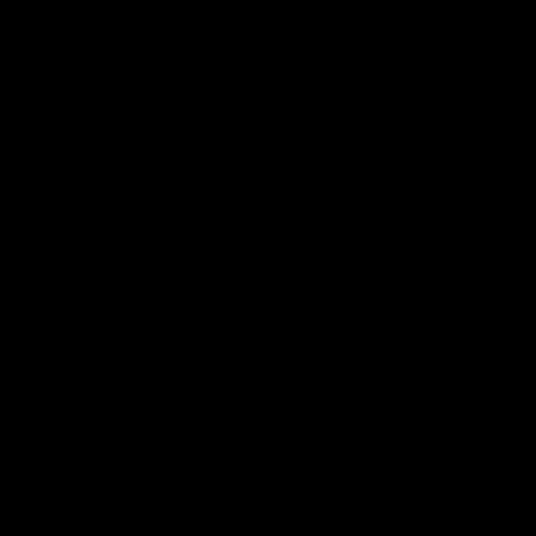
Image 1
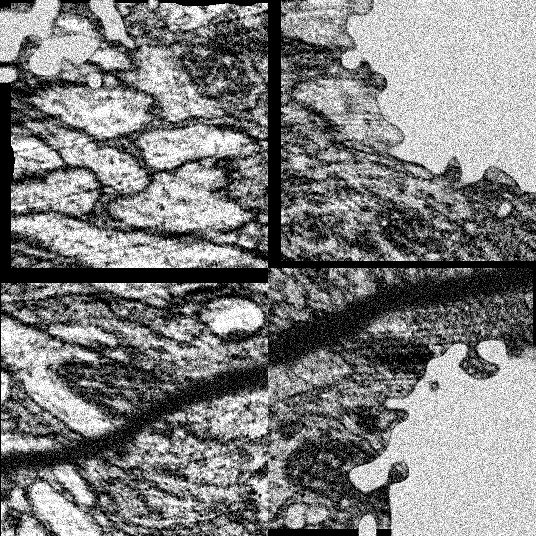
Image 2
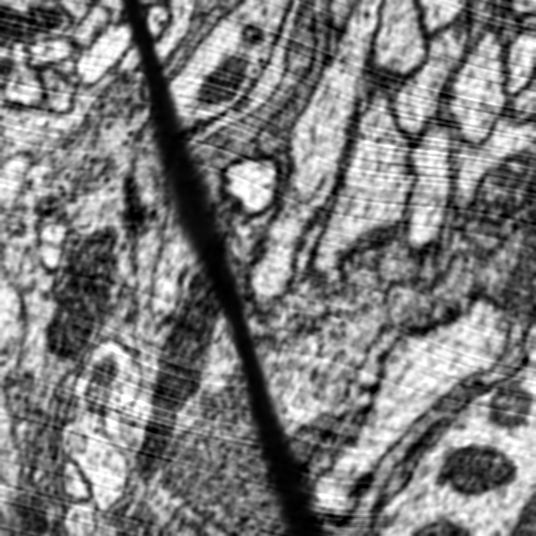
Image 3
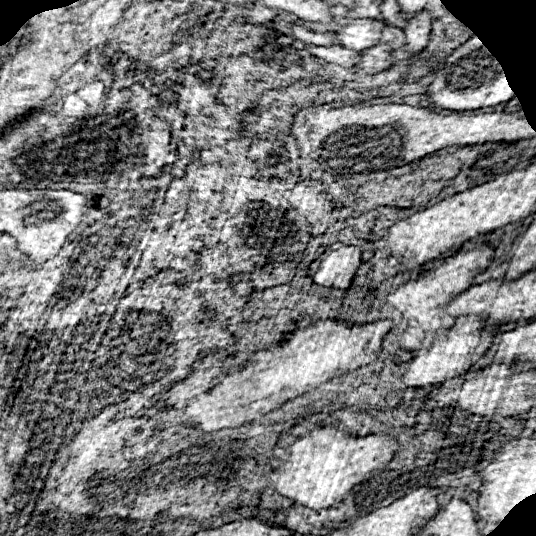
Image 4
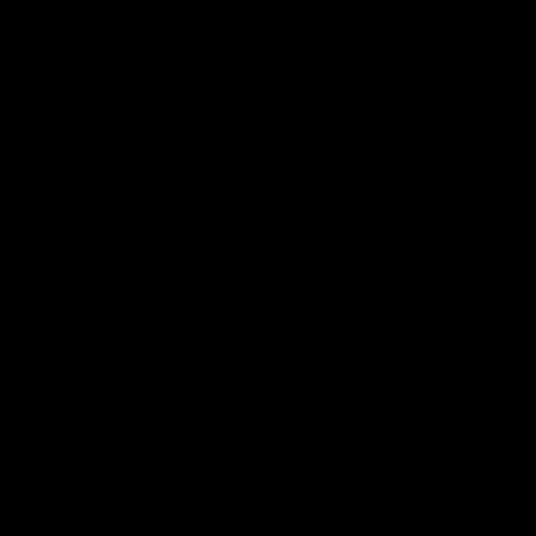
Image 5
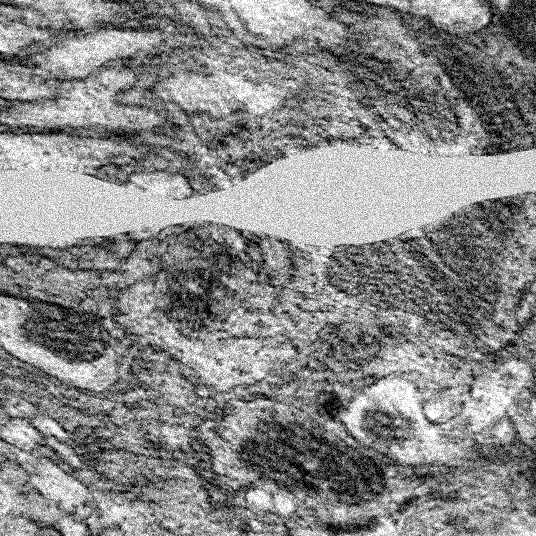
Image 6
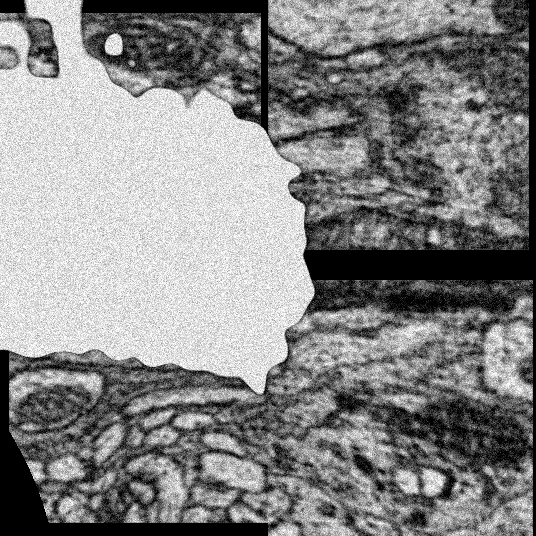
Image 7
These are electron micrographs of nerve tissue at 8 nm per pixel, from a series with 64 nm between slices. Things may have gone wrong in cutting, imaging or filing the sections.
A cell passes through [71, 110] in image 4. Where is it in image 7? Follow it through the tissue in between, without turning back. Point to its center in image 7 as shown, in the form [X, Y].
[434, 482]

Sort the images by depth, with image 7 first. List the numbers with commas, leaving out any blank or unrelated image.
7, 3, 2, 6, 4

